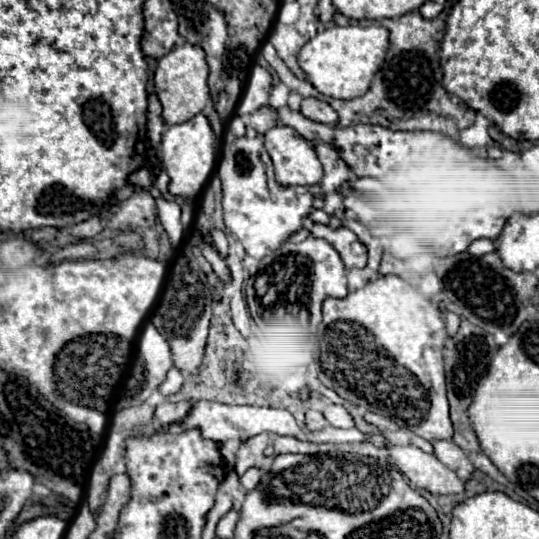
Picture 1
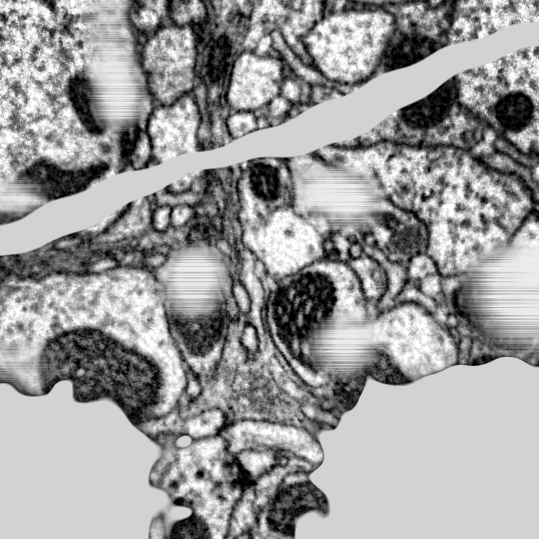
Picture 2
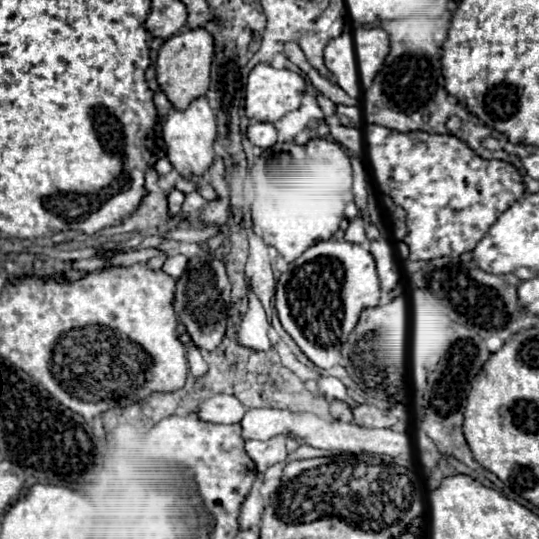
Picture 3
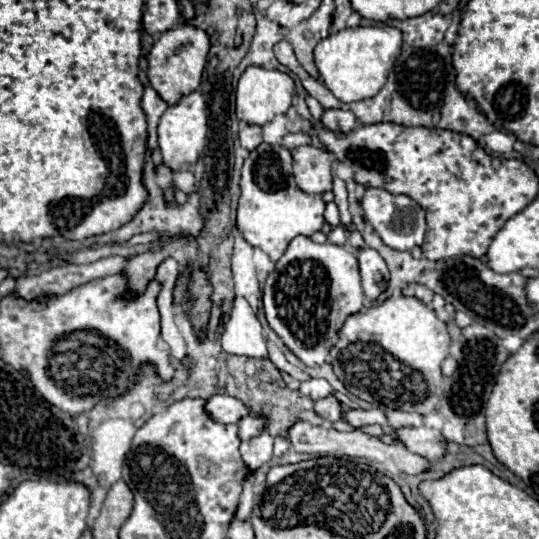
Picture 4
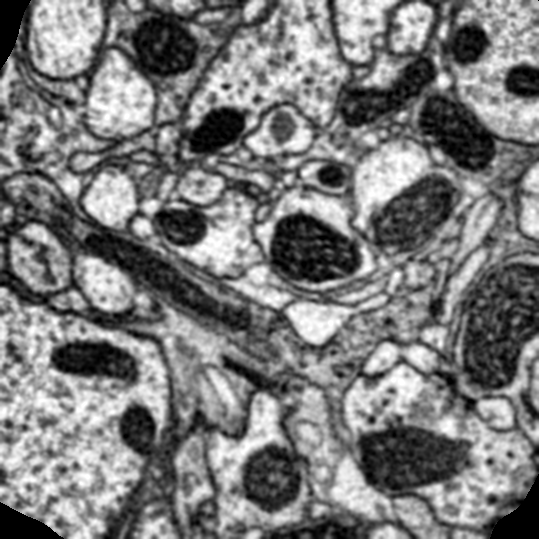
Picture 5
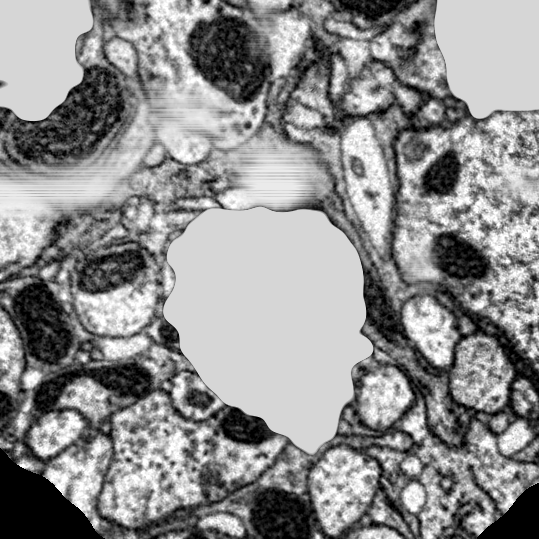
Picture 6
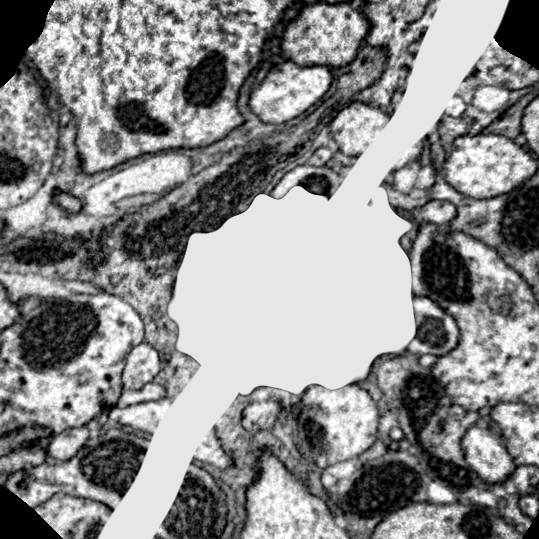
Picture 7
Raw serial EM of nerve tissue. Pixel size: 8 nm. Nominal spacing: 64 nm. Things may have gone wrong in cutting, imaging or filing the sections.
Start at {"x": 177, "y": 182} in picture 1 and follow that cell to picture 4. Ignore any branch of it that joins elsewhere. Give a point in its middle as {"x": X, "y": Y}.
{"x": 183, "y": 131}

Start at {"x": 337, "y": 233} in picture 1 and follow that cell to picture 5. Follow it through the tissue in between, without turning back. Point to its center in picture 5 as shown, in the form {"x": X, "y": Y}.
{"x": 333, "y": 178}

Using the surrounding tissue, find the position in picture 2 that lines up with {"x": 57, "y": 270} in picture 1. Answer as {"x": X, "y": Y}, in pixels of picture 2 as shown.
{"x": 47, "y": 274}

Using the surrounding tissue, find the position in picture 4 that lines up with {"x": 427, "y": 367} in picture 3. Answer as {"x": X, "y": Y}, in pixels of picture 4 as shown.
{"x": 447, "y": 365}

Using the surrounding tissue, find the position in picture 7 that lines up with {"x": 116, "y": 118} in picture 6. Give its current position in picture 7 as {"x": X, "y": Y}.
{"x": 131, "y": 438}

